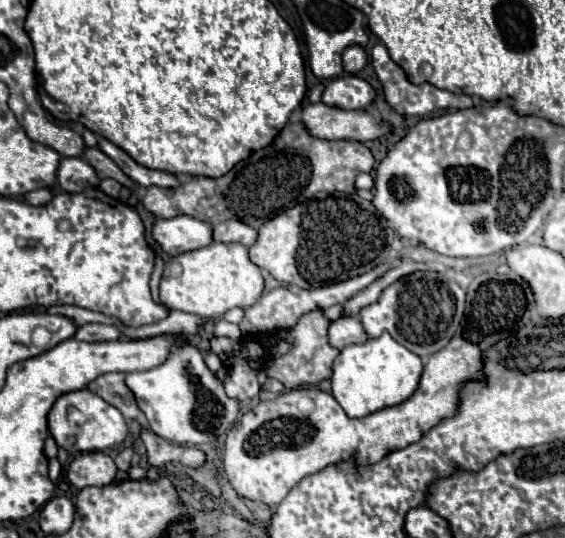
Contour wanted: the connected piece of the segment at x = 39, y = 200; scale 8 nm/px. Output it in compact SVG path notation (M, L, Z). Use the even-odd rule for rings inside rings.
M40 188L40 190L34 190L34 192L26 194L24 198L26 198L26 202L32 204L32 206L44 206L44 204L48 204L48 202L52 200L52 194L50 194L48 188Z

